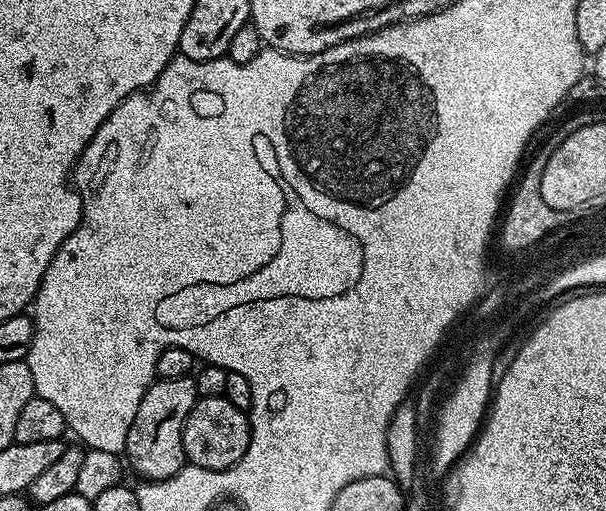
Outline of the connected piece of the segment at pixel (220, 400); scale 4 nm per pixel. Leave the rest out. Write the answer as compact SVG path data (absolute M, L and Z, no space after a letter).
M200 396L193 410L189 410L189 418L185 418L183 427L183 449L188 461L209 470L225 471L231 468L249 450L251 441L251 422L244 409L233 406L227 397Z

